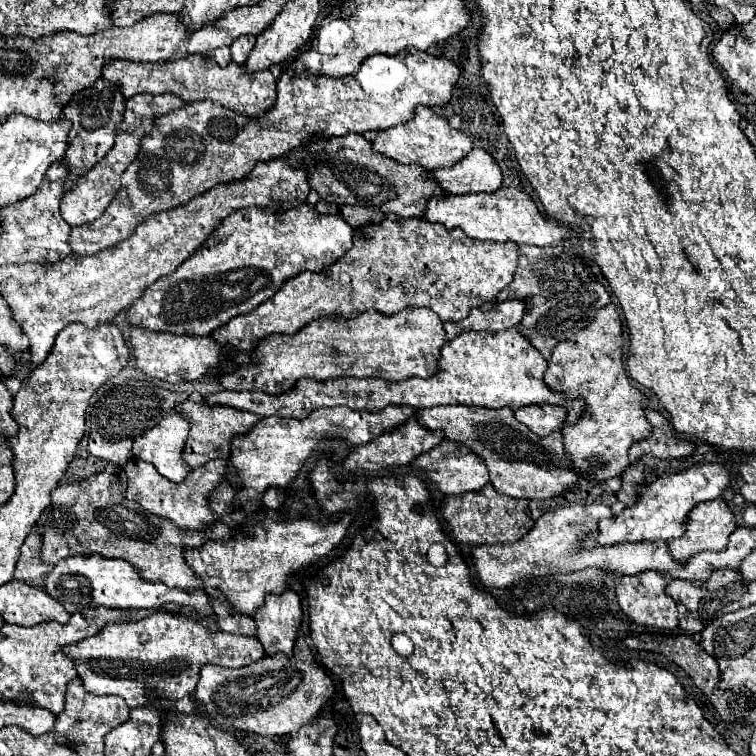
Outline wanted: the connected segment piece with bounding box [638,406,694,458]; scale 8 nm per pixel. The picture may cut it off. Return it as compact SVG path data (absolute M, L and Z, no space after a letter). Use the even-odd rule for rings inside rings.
M644 406L644 414L652 426L652 434L638 442L638 446L654 458L682 458L694 452L694 444L676 438L672 424L656 410Z

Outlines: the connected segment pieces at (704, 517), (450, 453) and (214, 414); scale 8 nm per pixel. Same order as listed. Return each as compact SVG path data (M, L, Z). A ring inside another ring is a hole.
M722 498L694 506L686 518L686 530L680 538L668 542L668 550L676 562L686 562L698 552L720 552L728 544L728 536L736 530L734 514Z
M442 442L442 444L438 444L430 452L418 456L416 462L412 464L412 468L420 470L422 478L428 480L428 482L434 482L438 486L438 490L442 494L446 494L446 496L482 490L488 484L488 470L486 470L486 464L482 462L482 458L470 454L470 448L458 446L456 442Z
M192 392L190 398L182 402L182 406L176 406L174 410L190 418L190 436L184 448L184 460L192 466L192 470L198 466L204 466L210 460L228 458L232 450L232 438L250 432L252 426L260 422L260 416L252 412L240 412L230 406L206 406L206 400L198 392Z

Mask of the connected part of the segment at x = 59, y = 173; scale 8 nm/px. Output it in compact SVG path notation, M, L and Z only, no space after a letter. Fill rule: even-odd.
M58 160L58 162L54 162L54 166L50 166L50 170L46 172L46 180L62 180L62 178L66 178L66 174L68 174L68 168L64 166L62 160Z

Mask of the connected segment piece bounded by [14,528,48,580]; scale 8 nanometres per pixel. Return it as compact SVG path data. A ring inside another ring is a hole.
M34 528L22 546L22 554L14 574L16 580L34 580L34 578L40 578L44 572L48 572L48 566L40 560L40 548L42 548L40 530Z

